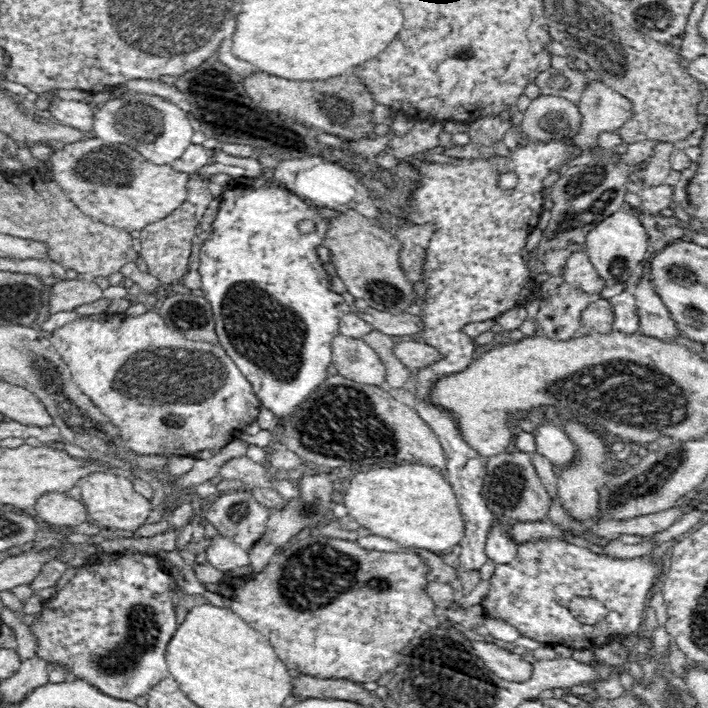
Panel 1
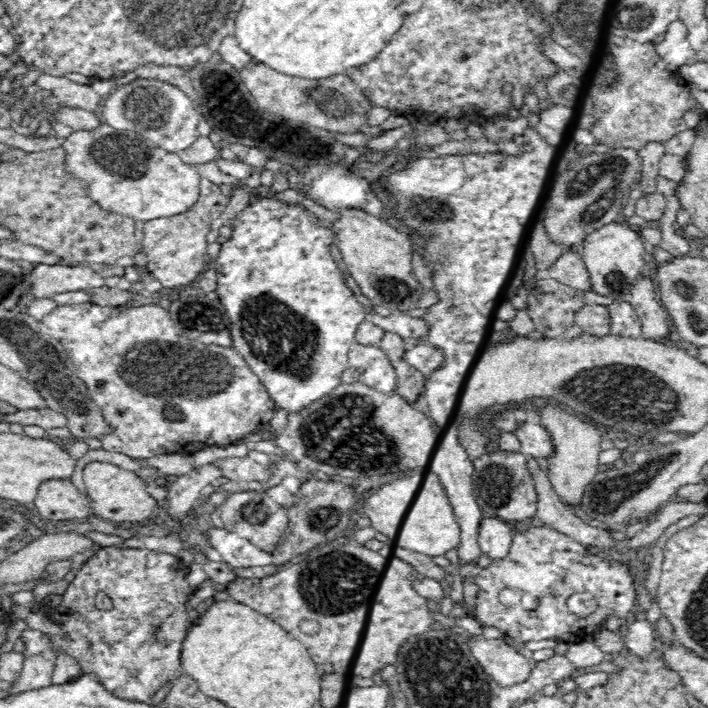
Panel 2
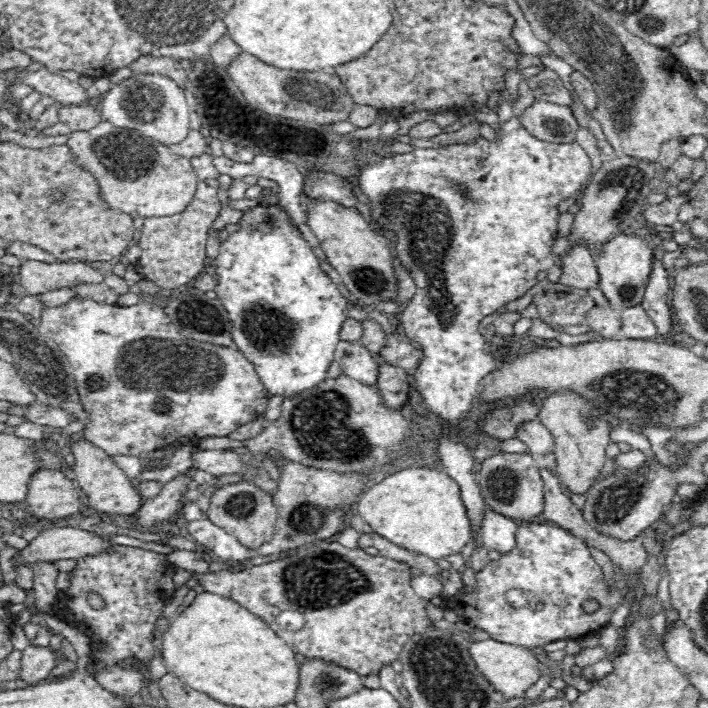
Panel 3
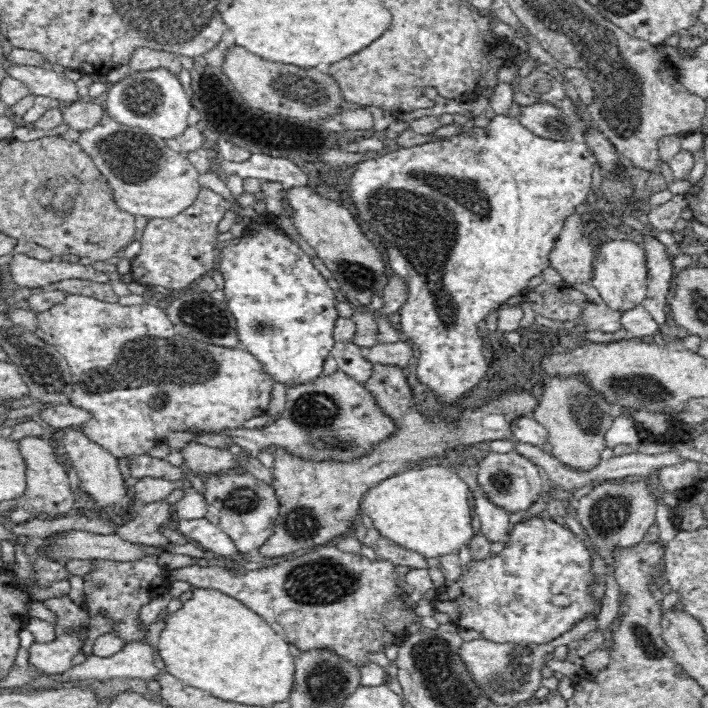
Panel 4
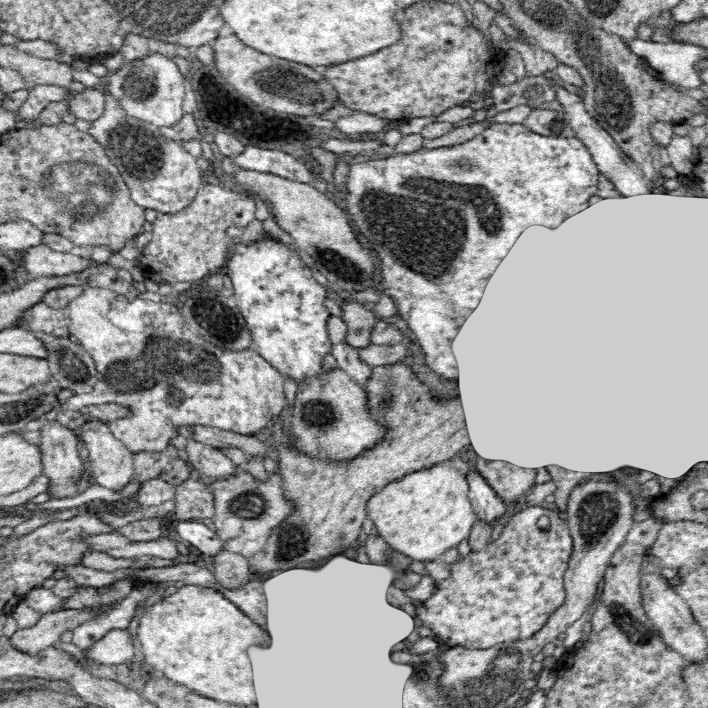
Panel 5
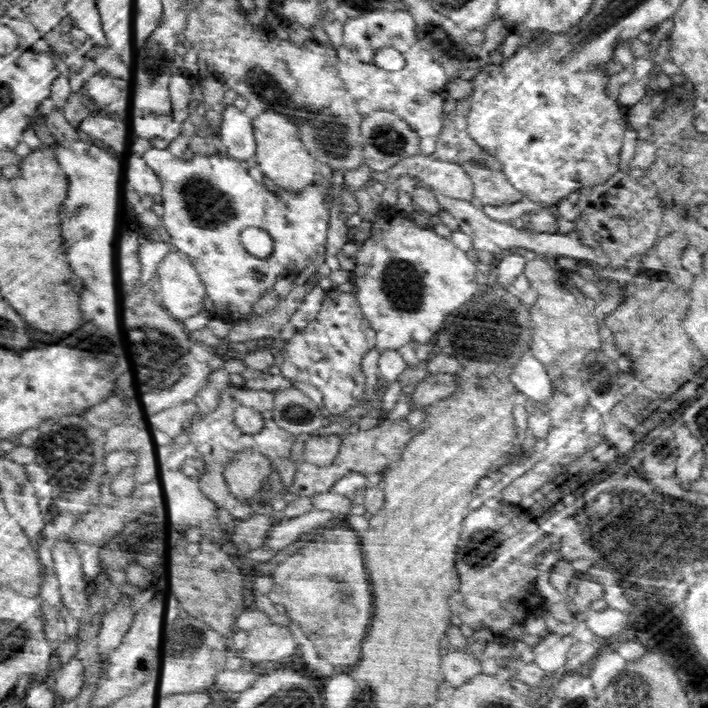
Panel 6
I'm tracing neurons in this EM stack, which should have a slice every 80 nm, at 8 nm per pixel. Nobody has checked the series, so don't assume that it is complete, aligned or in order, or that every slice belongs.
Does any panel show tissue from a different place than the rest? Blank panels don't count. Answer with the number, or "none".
6

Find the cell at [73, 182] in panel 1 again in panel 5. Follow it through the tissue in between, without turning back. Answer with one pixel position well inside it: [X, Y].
[158, 174]

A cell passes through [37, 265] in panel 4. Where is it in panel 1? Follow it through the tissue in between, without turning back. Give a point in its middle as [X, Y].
[66, 295]

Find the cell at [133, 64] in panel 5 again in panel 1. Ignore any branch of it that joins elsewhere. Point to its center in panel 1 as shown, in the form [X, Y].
[154, 128]

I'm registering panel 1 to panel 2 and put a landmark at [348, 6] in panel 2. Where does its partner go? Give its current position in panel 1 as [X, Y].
[347, 5]

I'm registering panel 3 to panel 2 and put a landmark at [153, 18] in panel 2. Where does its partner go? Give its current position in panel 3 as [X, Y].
[148, 17]

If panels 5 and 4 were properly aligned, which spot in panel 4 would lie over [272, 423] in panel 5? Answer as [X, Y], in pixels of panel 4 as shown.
[262, 413]

